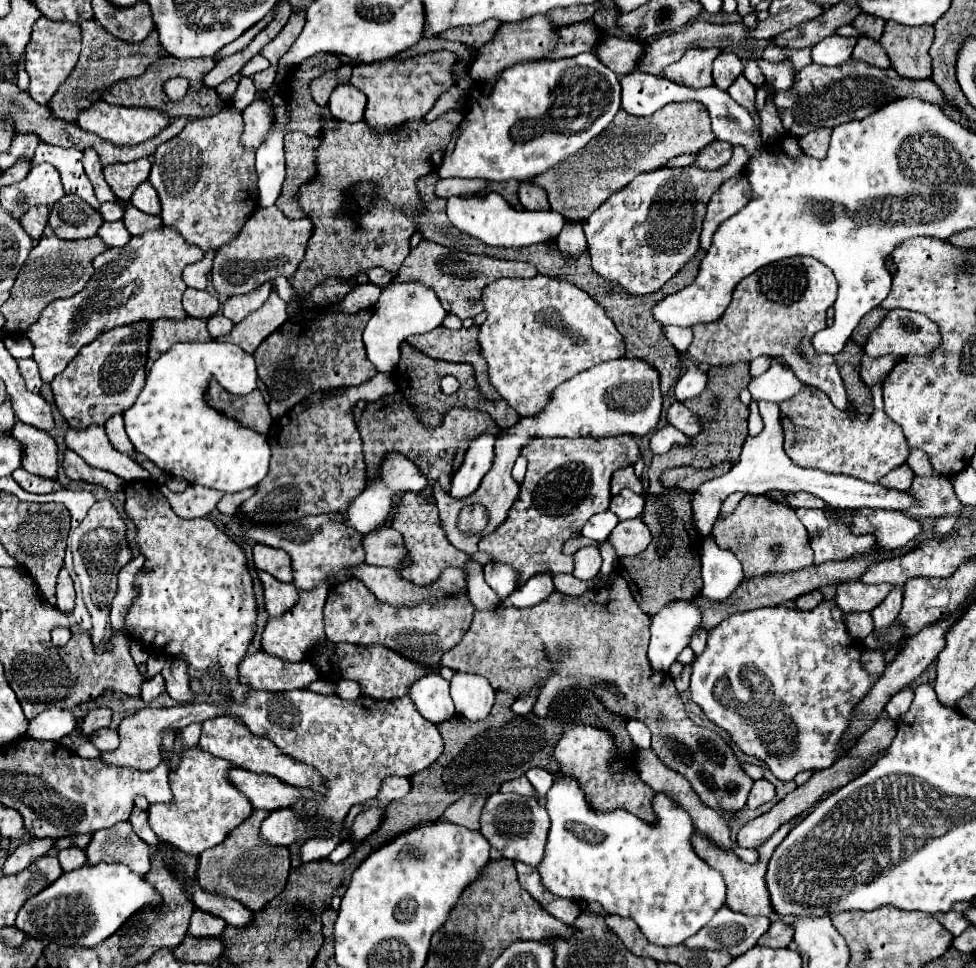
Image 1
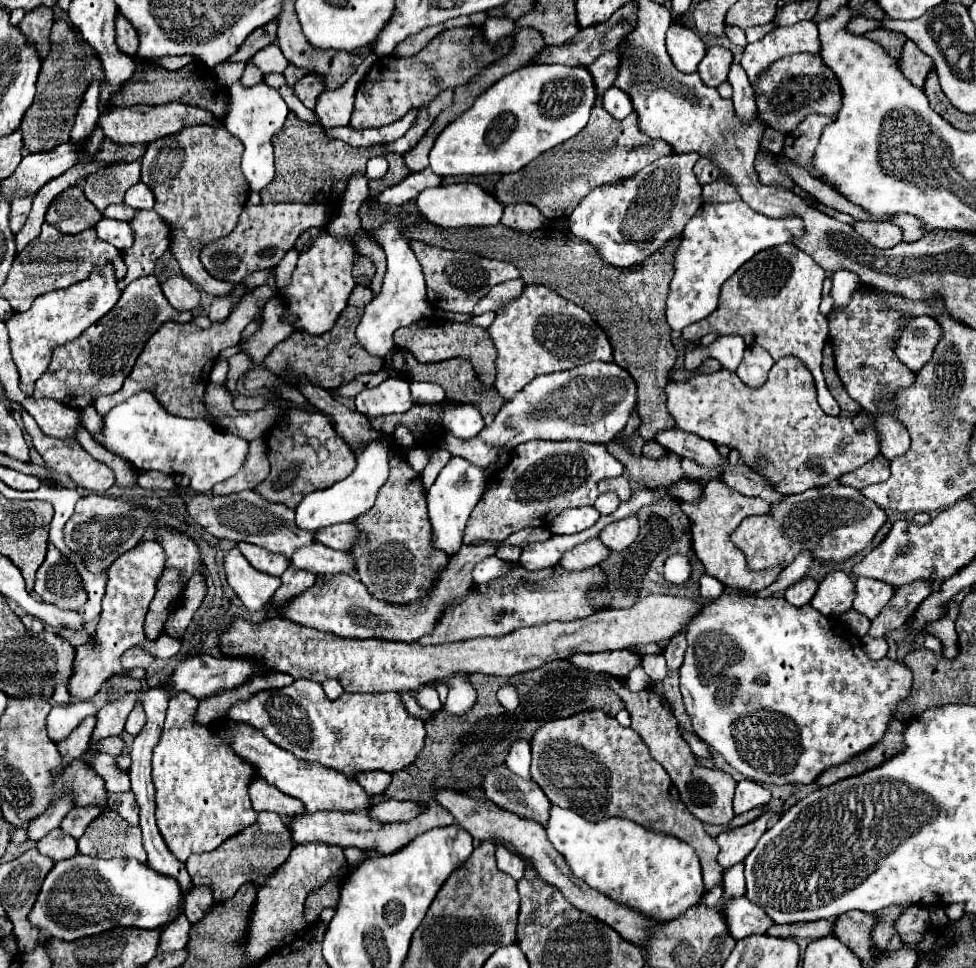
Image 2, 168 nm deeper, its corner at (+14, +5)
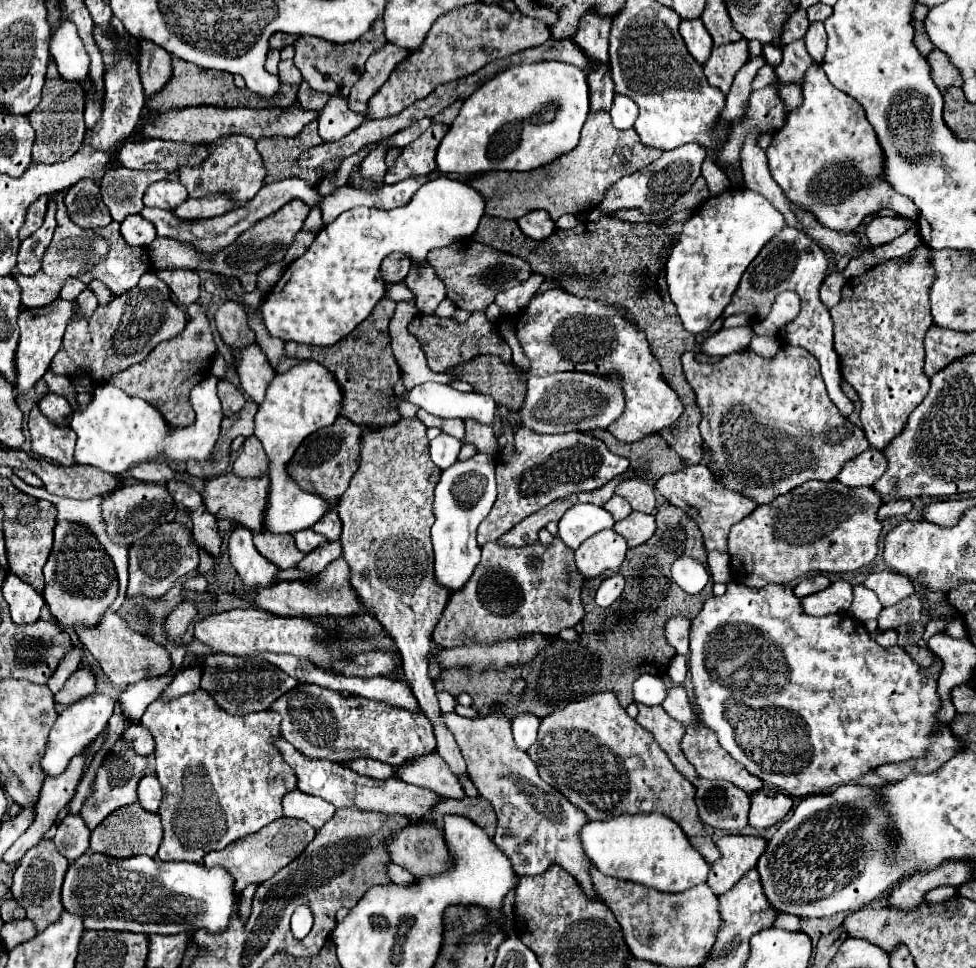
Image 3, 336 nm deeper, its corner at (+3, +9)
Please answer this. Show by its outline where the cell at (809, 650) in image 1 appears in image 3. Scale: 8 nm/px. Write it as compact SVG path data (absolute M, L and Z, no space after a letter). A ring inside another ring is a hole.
M731 582L727 592L723 596L711 596L701 612L693 618L691 630L689 630L689 672L695 686L695 700L699 704L703 722L717 734L719 744L737 760L741 762L749 774L761 778L765 784L783 790L785 794L793 798L805 798L811 794L823 794L829 788L837 788L843 784L849 784L867 772L875 770L877 766L889 764L889 762L901 762L919 758L929 750L929 736L937 726L941 724L937 720L937 712L941 708L941 698L937 694L937 678L941 674L943 662L941 658L935 658L935 664L925 670L925 676L921 674L921 668L907 656L907 652L901 646L883 648L879 646L871 634L865 630L863 622L853 620L845 614L827 614L827 616L809 616L803 614L801 600L793 594L791 586L777 586L769 584L761 590L739 586L737 582Z

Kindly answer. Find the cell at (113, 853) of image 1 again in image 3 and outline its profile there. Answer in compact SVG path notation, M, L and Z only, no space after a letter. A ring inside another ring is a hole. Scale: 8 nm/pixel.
M129 804L123 806L121 810L115 810L113 814L109 814L109 818L105 818L105 822L101 822L101 826L97 826L97 830L93 830L91 834L91 852L99 852L99 854L109 854L115 858L129 858L129 856L137 856L137 854L145 854L145 856L155 856L159 850L163 838L163 828L161 828L161 818L159 814L149 814L147 810L141 810L141 806L137 804Z

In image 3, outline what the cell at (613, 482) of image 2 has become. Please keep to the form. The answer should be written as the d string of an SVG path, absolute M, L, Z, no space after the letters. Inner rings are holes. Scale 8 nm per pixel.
M625 480L615 488L615 494L625 498L633 510L643 514L653 514L657 510L655 500L655 488L651 482L639 482L639 480Z

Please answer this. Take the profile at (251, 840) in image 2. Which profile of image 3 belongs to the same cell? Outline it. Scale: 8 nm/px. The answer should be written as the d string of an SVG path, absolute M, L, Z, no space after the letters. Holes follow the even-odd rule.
M279 818L277 822L271 822L269 826L261 828L257 834L251 834L247 838L241 838L223 850L205 854L205 866L225 866L233 878L235 878L235 890L243 892L249 884L261 884L267 878L275 876L281 868L285 868L289 862L293 862L307 844L315 838L315 828L309 826L305 820L293 820L293 818Z

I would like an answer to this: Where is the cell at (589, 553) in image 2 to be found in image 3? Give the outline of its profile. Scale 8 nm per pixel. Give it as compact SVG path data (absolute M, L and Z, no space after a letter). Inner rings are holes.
M601 530L575 550L575 564L585 578L595 578L605 570L619 570L625 552L627 542L615 530Z

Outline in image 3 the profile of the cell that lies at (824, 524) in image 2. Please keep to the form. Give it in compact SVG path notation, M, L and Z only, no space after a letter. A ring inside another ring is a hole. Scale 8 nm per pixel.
M809 480L777 496L771 504L757 506L749 518L737 522L729 532L733 580L749 588L763 588L769 582L789 584L809 572L855 572L863 568L879 550L877 540L883 528L877 522L879 506L881 498L873 488L847 488L837 480ZM799 538L805 538L805 542L797 546Z

